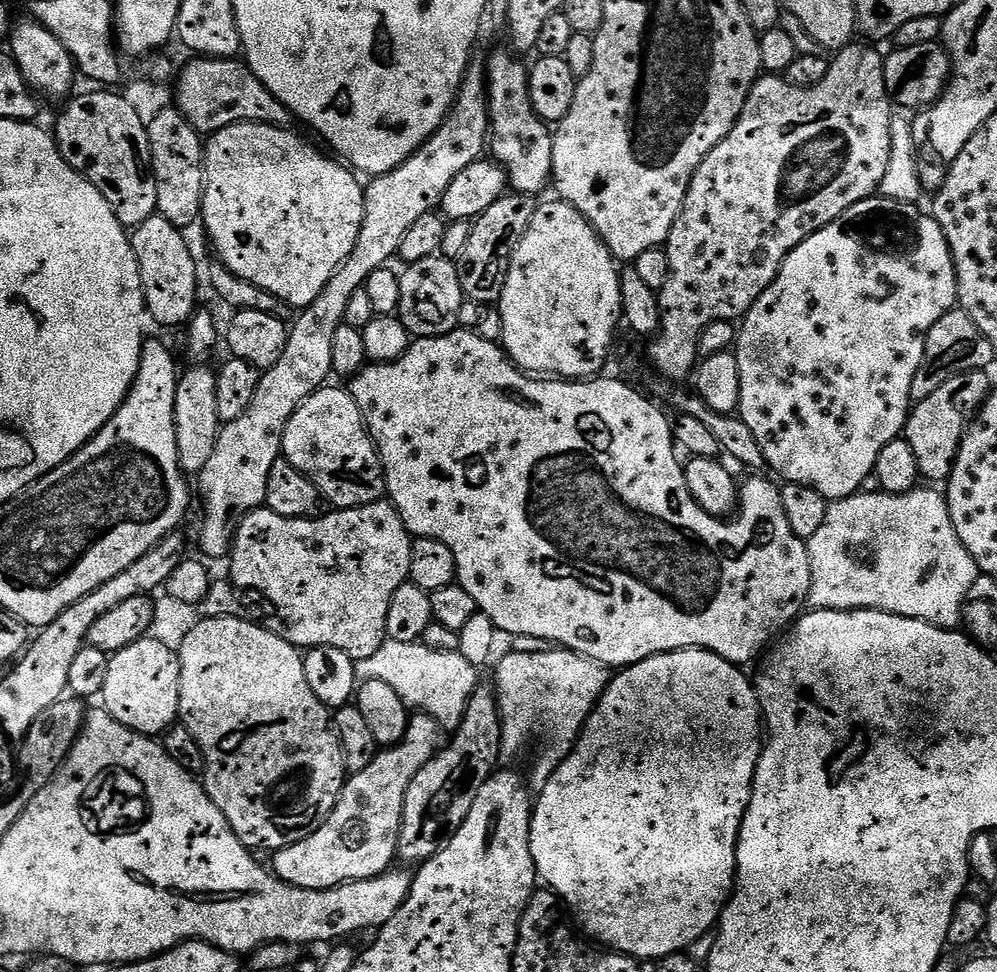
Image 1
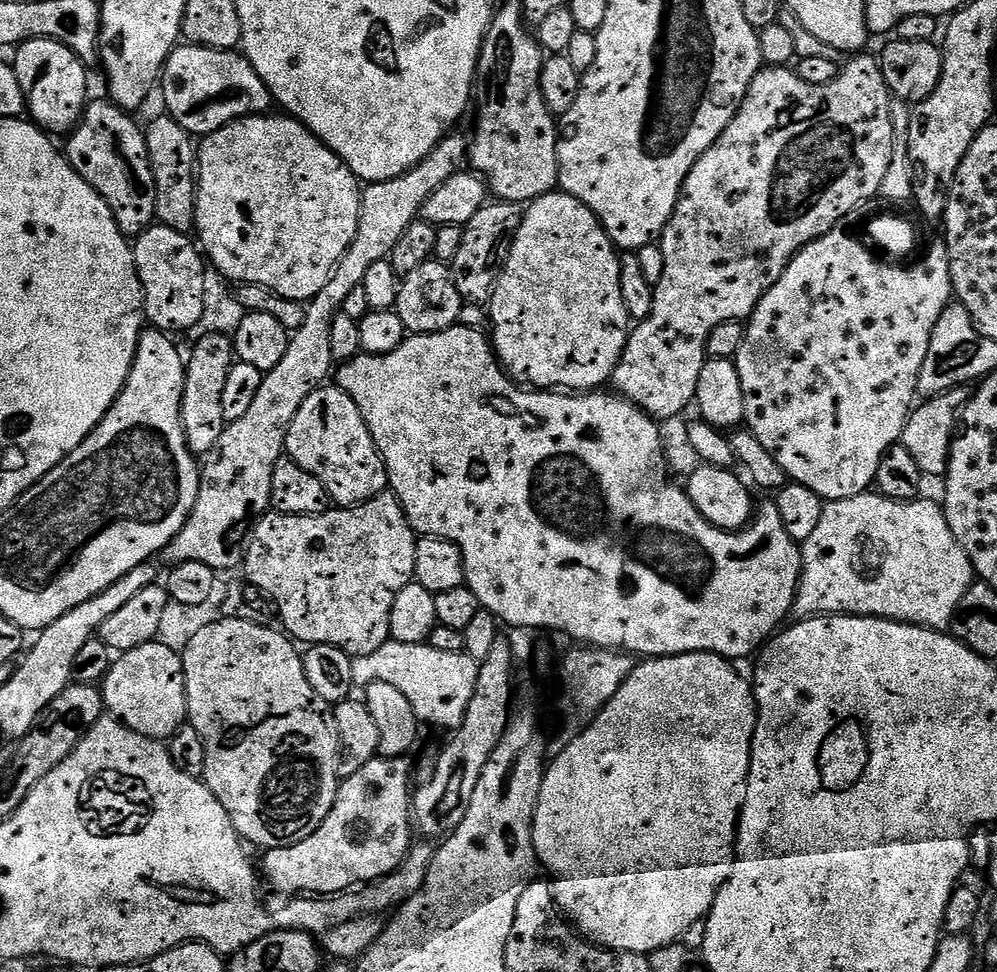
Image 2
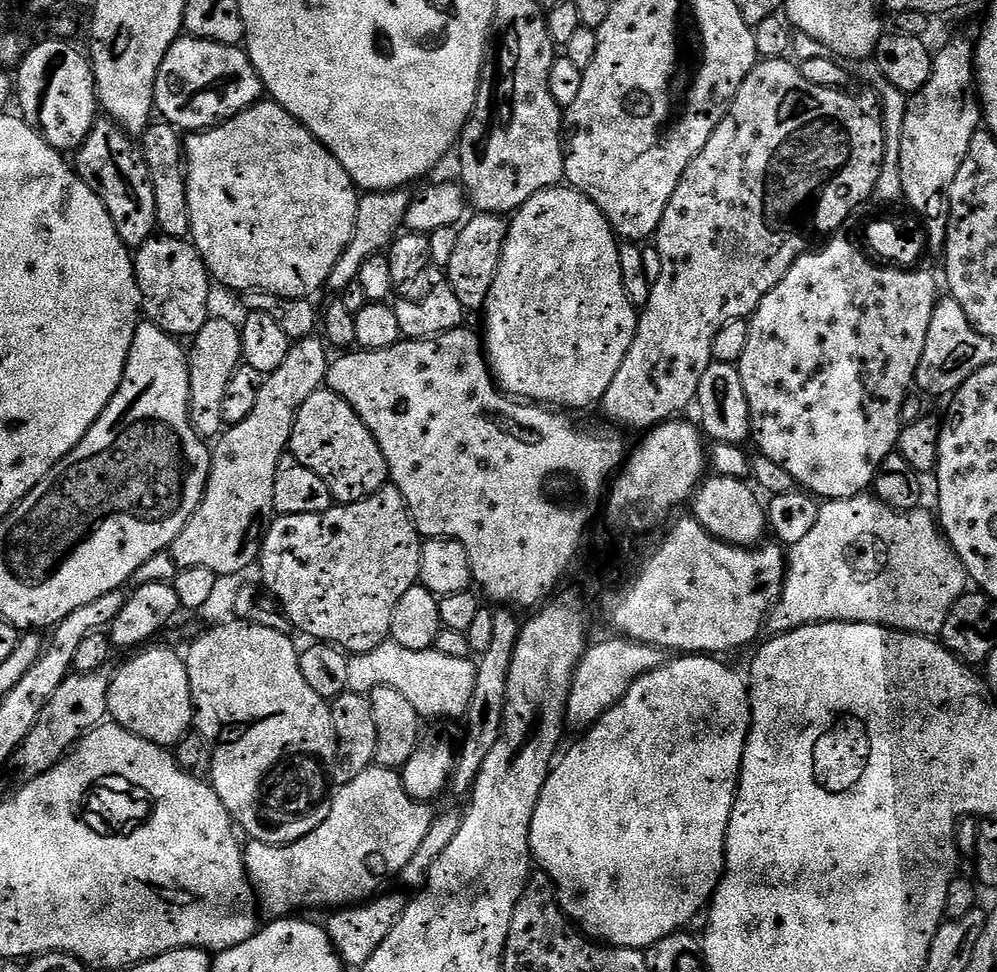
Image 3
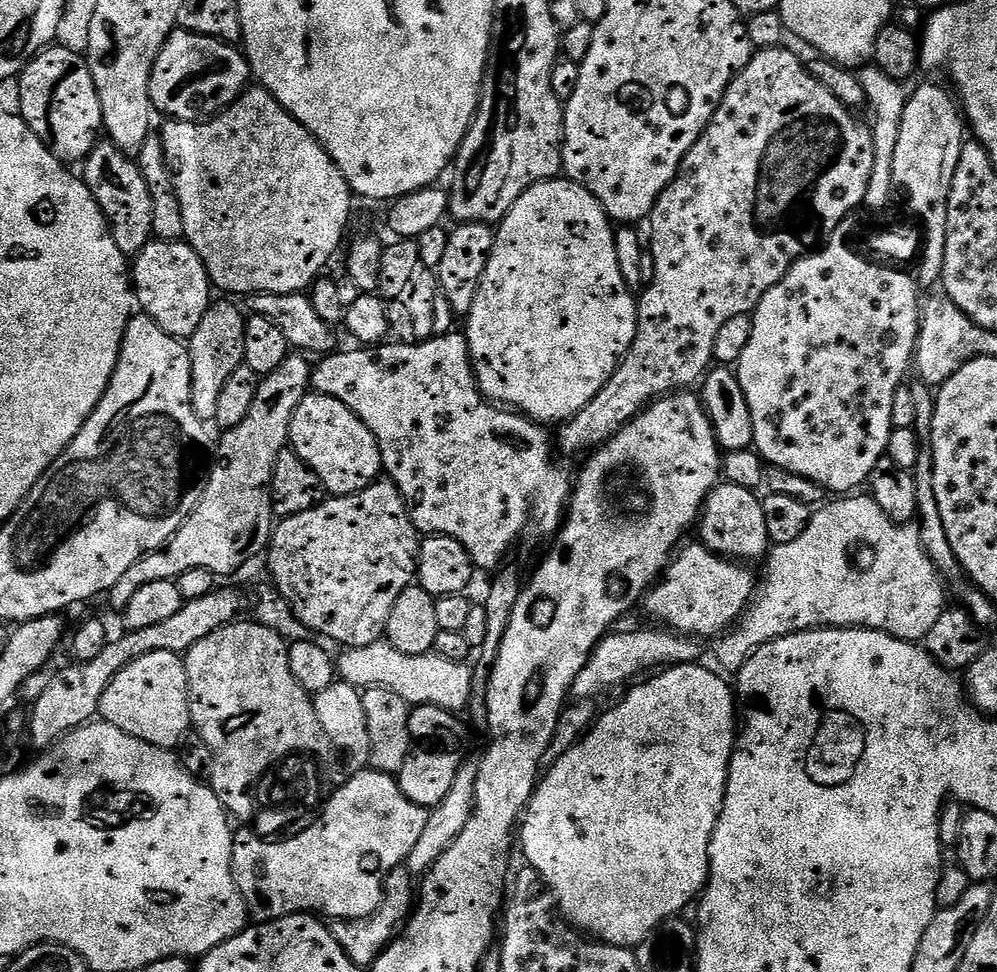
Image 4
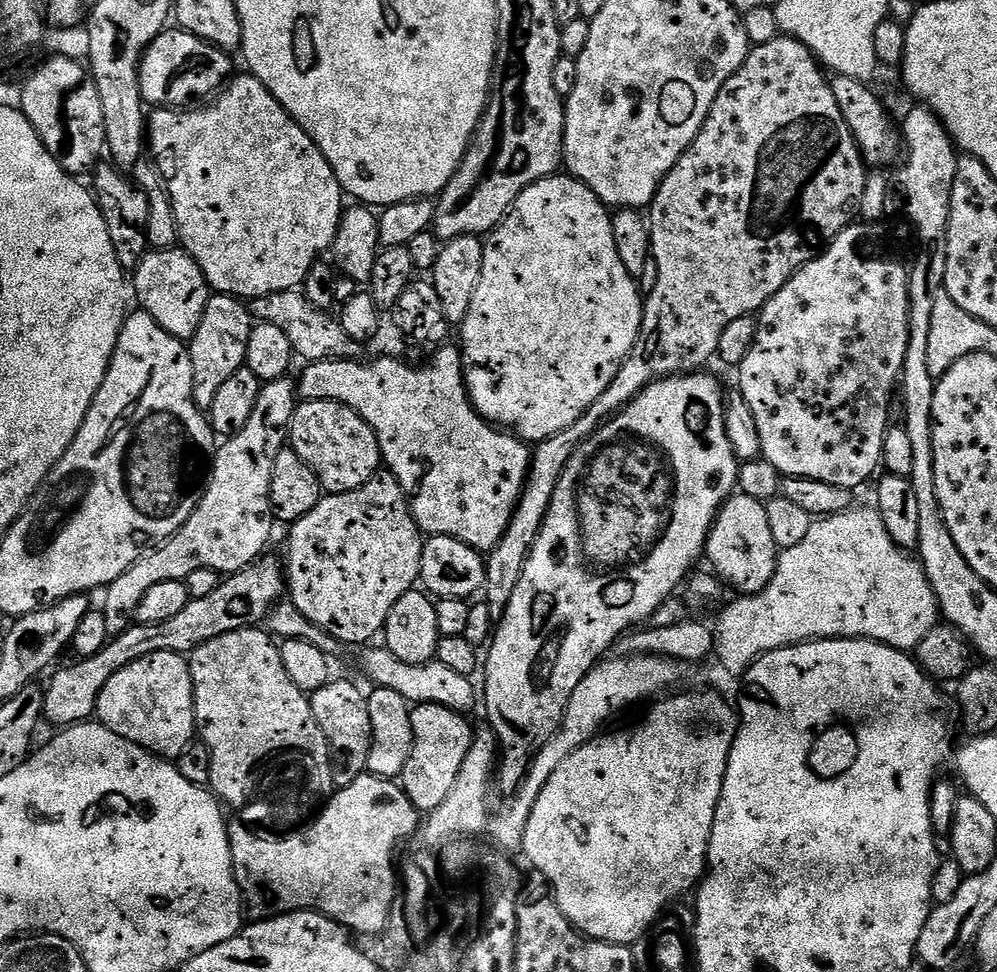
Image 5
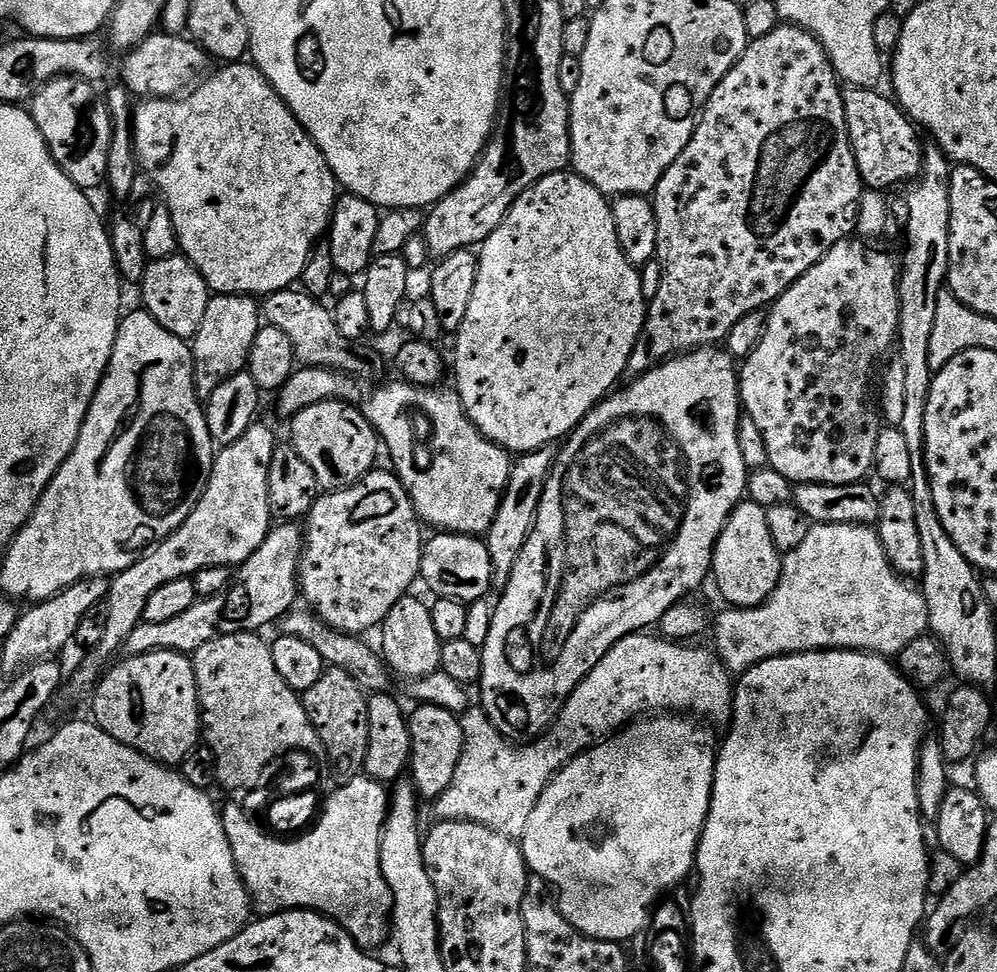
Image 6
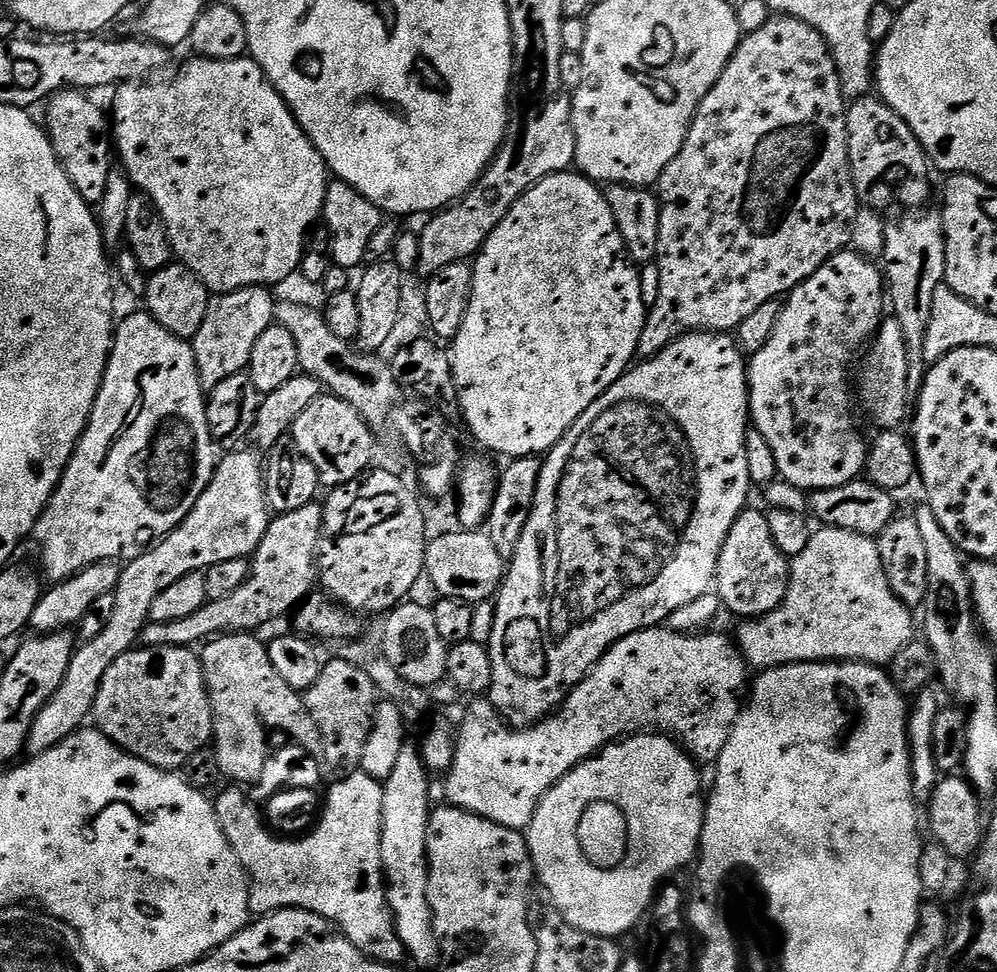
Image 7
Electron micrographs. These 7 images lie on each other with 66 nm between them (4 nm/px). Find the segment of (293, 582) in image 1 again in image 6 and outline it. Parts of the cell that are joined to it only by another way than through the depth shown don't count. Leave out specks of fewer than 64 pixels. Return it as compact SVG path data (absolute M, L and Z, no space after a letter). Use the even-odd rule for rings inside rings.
M373 470L368 472L356 484L350 485L348 488L342 488L338 492L328 492L321 495L317 500L312 511L306 517L306 533L304 540L304 555L300 561L300 590L303 599L308 599L307 607L315 612L321 620L327 622L332 628L337 628L339 632L350 632L353 634L368 634L371 628L379 629L383 625L385 618L390 614L390 610L394 610L394 606L403 596L409 595L411 586L420 576L420 563L422 562L422 554L426 543L425 537L420 537L420 528L422 529L422 521L416 514L416 507L412 505L412 500L408 496L408 491L404 488L404 483L400 481L395 471L380 472L381 470Z

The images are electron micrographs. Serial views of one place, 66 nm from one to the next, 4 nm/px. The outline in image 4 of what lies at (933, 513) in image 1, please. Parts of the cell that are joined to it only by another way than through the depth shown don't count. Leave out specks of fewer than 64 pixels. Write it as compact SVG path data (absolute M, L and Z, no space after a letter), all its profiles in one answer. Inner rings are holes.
M860 494L836 498L833 504L817 507L810 526L806 526L799 538L777 544L769 551L766 557L768 573L759 581L747 610L715 641L716 660L725 673L740 672L762 645L795 632L807 632L809 628L873 628L899 640L913 642L923 641L924 636L930 634L934 622L938 622L946 610L946 580L924 549L919 527L915 523L895 524L871 495L856 495Z

